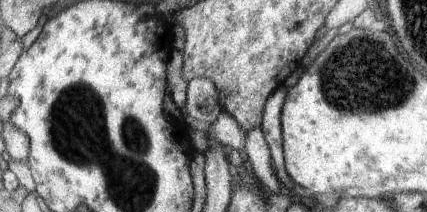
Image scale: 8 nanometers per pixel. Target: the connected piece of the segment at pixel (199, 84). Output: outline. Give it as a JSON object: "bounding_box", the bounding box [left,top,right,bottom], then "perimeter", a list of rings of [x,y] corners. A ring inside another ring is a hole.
{"bounding_box":[184,76,222,125],"perimeter":[[[198,76],[187,83],[184,111],[192,123],[202,121],[211,125],[222,110],[218,90],[211,79]]]}

